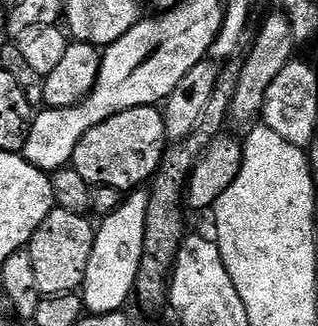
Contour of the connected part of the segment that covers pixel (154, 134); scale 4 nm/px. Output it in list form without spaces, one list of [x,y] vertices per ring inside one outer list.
[[[153,105],[133,107],[113,115],[113,119],[105,119],[105,123],[97,123],[97,127],[88,131],[81,143],[77,143],[71,165],[88,186],[104,185],[132,191],[155,176],[168,144],[162,112]]]

